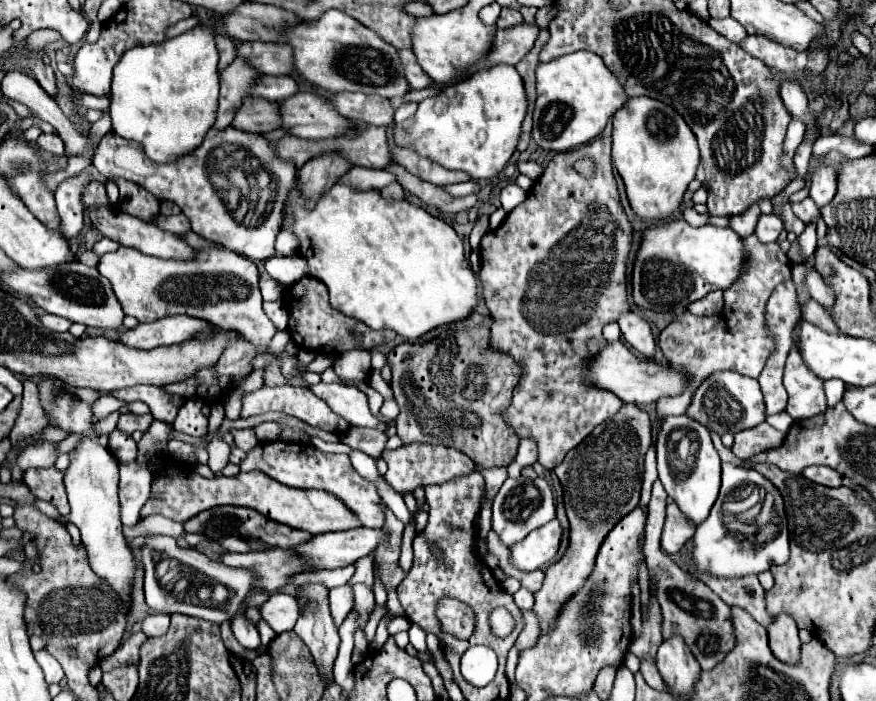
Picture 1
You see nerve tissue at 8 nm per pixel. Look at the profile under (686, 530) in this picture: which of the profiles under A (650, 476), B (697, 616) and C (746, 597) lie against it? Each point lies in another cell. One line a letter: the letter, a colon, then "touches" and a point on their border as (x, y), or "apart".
A: apart
B: touches (660, 535)
C: apart

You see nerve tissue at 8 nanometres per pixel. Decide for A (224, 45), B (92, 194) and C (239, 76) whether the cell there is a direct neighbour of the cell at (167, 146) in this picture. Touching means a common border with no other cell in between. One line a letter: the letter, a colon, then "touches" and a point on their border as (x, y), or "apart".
A: touches (217, 51)
B: apart
C: touches (218, 98)

